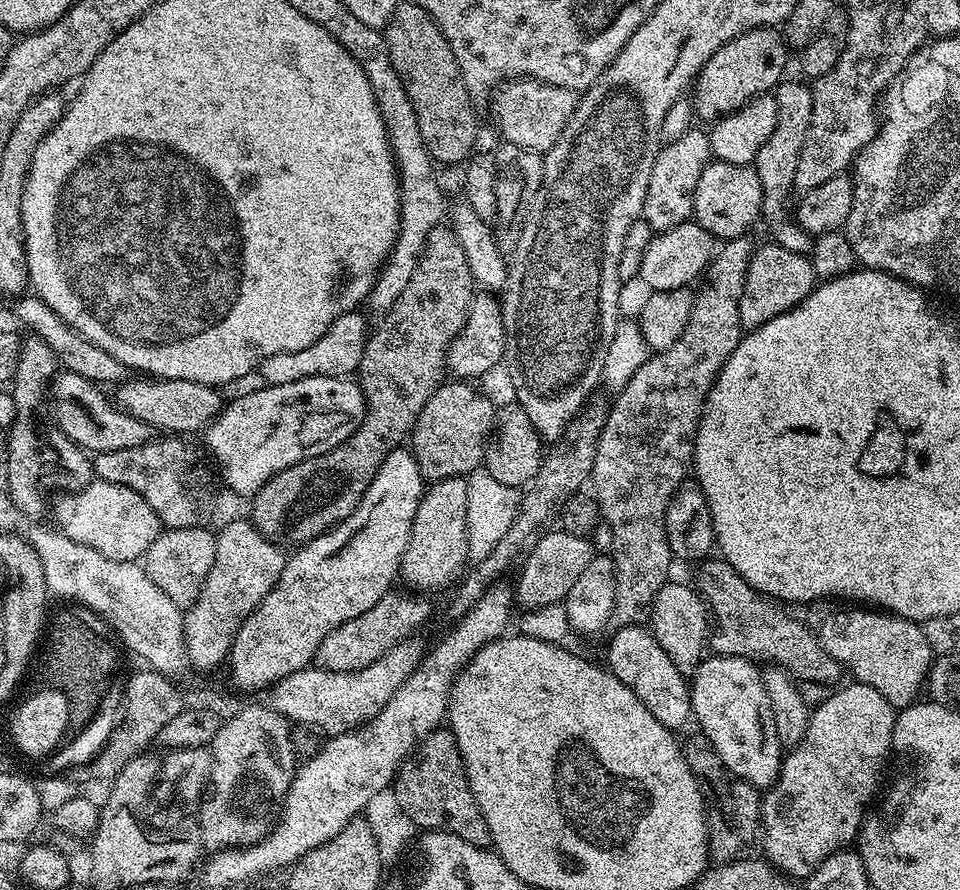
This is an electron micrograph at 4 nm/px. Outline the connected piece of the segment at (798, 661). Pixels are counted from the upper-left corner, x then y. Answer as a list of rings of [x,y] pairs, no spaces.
[[[722,558],[712,559],[705,559],[694,576],[695,587],[703,597],[707,611],[710,613],[711,651],[718,656],[737,656],[753,662],[765,660],[763,662],[765,665],[783,668],[797,682],[805,680],[806,682],[822,682],[829,686],[835,685],[837,683],[835,680],[842,675],[842,669],[837,660],[830,658],[830,654],[826,654],[819,635],[813,629],[811,632],[802,621],[795,620],[790,613],[784,612],[788,610],[783,603],[754,590],[750,582],[746,582],[746,578],[742,578],[742,574],[734,570],[734,566],[730,566]]]

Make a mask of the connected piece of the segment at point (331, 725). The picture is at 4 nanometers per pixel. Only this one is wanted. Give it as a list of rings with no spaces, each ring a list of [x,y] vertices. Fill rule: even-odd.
[[[409,638],[382,654],[378,662],[357,672],[331,672],[315,666],[303,668],[272,685],[271,707],[296,726],[307,726],[321,733],[328,732],[324,734],[350,732],[353,728],[367,724],[380,713],[382,706],[390,702],[394,690],[398,690],[398,686],[402,686],[402,682],[414,674],[425,651],[425,645],[420,645],[416,638]]]

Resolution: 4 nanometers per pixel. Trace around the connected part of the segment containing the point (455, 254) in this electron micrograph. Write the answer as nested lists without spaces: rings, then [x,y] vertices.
[[[441,226],[435,228],[430,234],[428,245],[424,248],[410,282],[398,294],[398,302],[389,312],[383,313],[380,325],[375,325],[374,331],[369,335],[362,362],[358,369],[358,383],[364,392],[364,421],[334,450],[326,454],[318,454],[314,458],[306,458],[274,474],[256,494],[251,497],[250,519],[253,526],[260,531],[267,540],[281,546],[299,546],[309,544],[324,532],[329,532],[336,524],[341,524],[362,502],[370,482],[374,482],[374,474],[386,462],[391,452],[397,451],[400,444],[409,439],[430,398],[445,383],[446,365],[448,363],[448,348],[452,340],[462,330],[466,322],[468,311],[474,295],[474,281],[470,266],[467,265],[466,251],[462,250],[458,238],[451,227]]]

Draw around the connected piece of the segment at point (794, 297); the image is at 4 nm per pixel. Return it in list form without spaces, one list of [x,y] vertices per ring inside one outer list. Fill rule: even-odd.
[[[767,242],[755,249],[746,270],[746,282],[742,286],[742,298],[738,302],[741,329],[761,328],[774,318],[786,314],[812,293],[818,283],[812,261],[794,250],[786,250],[781,244]]]

